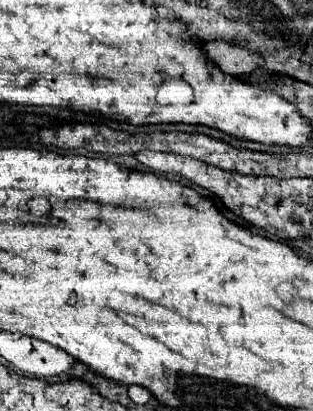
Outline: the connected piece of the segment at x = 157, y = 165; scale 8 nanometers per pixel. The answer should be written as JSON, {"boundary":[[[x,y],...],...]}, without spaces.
{"boundary":[[[141,150],[137,154],[137,160],[145,166],[151,166],[157,172],[169,172],[175,174],[175,154],[159,154],[159,152],[151,152],[151,150]]]}

